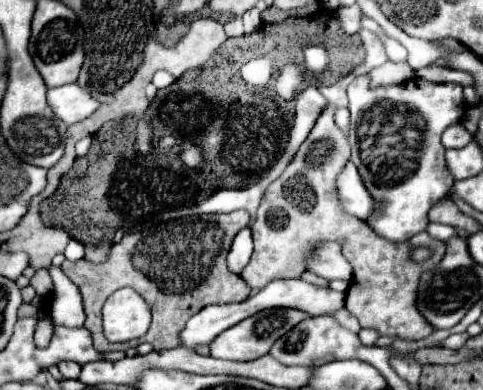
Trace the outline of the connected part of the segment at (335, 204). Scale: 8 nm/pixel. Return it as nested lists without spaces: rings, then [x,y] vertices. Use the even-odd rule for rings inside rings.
[[[330,106],[322,112],[322,116],[318,118],[310,136],[304,140],[304,144],[296,152],[294,160],[288,164],[284,174],[280,174],[268,186],[268,190],[264,194],[266,202],[260,204],[262,210],[258,210],[256,222],[250,226],[252,238],[254,238],[254,252],[252,252],[248,266],[242,270],[240,276],[244,278],[244,282],[250,288],[256,288],[256,290],[262,290],[268,282],[272,282],[276,278],[300,278],[300,274],[306,272],[306,250],[312,252],[318,246],[316,242],[330,242],[330,240],[344,238],[342,254],[354,268],[354,276],[352,276],[348,296],[346,296],[346,310],[360,320],[362,328],[374,328],[382,336],[396,336],[402,340],[422,340],[434,332],[434,326],[428,324],[428,320],[416,308],[418,280],[420,280],[422,272],[434,270],[440,264],[440,260],[446,254],[446,242],[432,238],[428,232],[418,232],[412,238],[412,242],[390,242],[390,240],[374,234],[374,230],[370,228],[370,224],[366,220],[360,220],[360,218],[348,214],[342,208],[342,202],[340,202],[338,192],[336,192],[336,178],[342,172],[342,168],[348,164],[348,160],[350,160],[350,144],[348,144],[346,132],[342,132],[334,124],[334,108]],[[416,244],[418,246],[434,246],[432,260],[426,260],[422,264],[412,262],[410,248]]]

